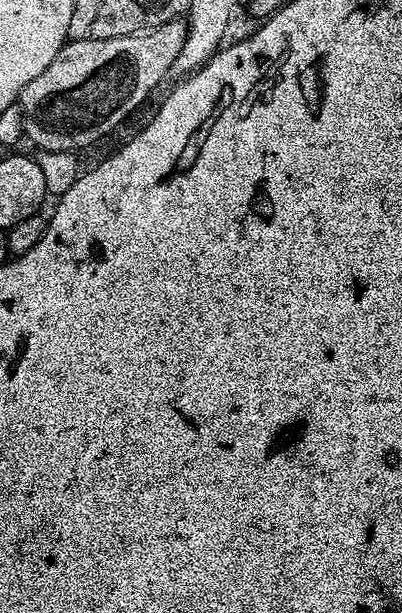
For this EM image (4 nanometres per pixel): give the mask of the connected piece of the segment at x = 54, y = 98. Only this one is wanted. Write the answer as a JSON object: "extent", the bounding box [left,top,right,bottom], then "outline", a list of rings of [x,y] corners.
{"extent":[19,18,187,152],"outline":[[[183,18],[171,19],[151,31],[139,31],[137,35],[110,37],[109,39],[73,39],[64,44],[64,48],[22,89],[19,105],[24,118],[24,139],[32,142],[40,151],[82,152],[83,147],[99,141],[108,135],[131,111],[136,111],[148,99],[148,94],[168,79],[168,70],[178,53],[182,53],[182,44],[186,42],[187,22]]]}

